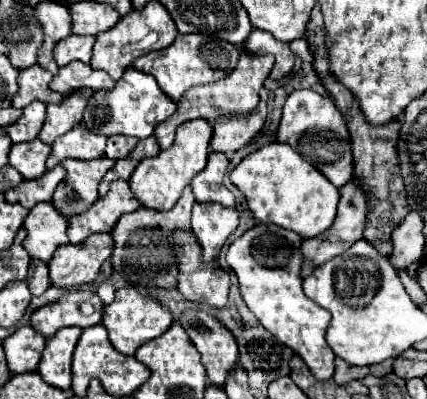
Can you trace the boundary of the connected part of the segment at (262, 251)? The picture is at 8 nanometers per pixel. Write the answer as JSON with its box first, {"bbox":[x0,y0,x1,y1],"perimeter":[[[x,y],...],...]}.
{"bbox":[227,224,335,380],"perimeter":[[[257,224],[229,244],[227,262],[239,278],[239,290],[247,308],[257,316],[263,328],[299,354],[317,380],[329,380],[335,372],[335,354],[325,342],[331,314],[309,300],[301,288],[301,242],[301,236],[295,232],[277,228],[275,224]]]}

